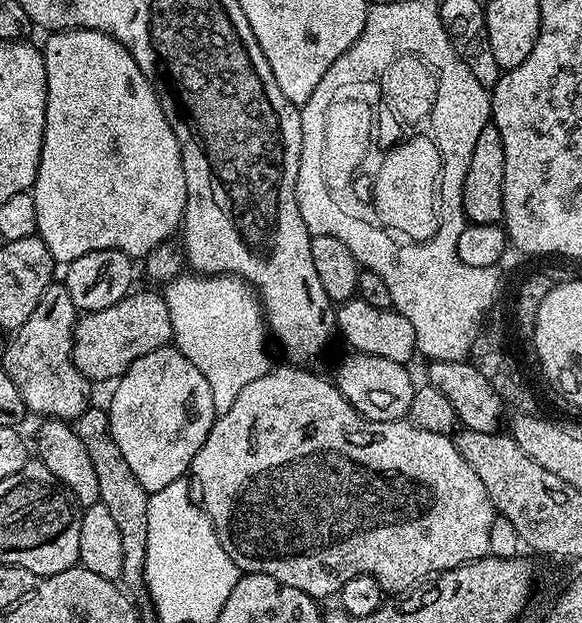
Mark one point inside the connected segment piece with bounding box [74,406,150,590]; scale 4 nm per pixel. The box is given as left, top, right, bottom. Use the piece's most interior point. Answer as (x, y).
(121, 493)

